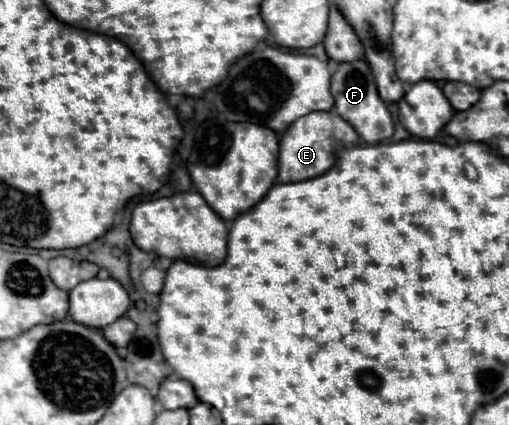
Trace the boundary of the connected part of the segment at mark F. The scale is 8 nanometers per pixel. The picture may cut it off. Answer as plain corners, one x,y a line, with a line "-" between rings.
356,59
354,63
338,63
338,69
334,71
330,85
334,95
334,111
356,129
362,141
380,143
392,137
394,123
390,117
390,111
386,109
384,101
378,97
374,75
370,71
370,65
364,59

